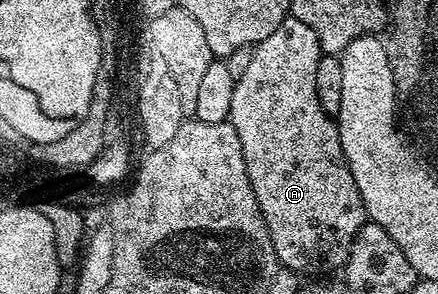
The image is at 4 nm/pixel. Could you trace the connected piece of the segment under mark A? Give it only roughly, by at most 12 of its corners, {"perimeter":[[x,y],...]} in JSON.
{"perimeter":[[282,20],[228,121],[296,274],[343,267],[364,201],[318,104],[320,41]]}

